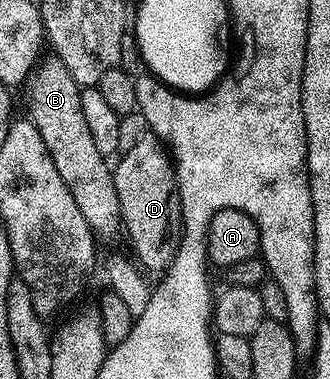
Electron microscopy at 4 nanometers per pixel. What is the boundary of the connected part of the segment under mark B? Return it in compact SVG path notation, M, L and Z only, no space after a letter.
M45 54L27 80L27 87L27 114L38 133L42 133L42 141L46 141L50 157L54 157L54 166L62 176L62 181L66 181L70 197L74 197L74 205L78 205L82 217L86 217L86 225L90 225L93 236L112 235L116 230L121 230L122 220L118 189L112 176L113 168L106 156L98 153L94 145L94 137L90 134L86 117L82 113L82 89L76 84L74 77L70 77L70 69L62 65L56 54Z

